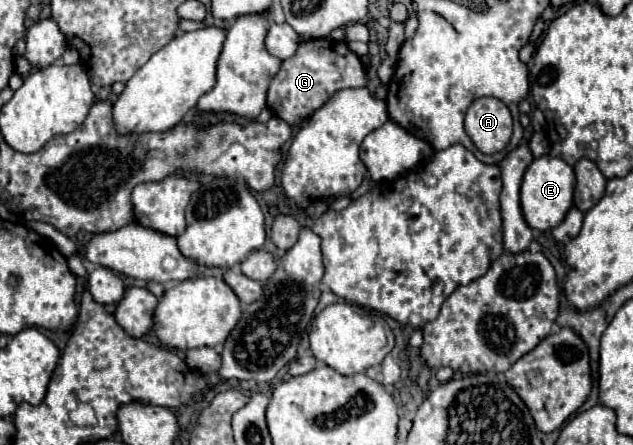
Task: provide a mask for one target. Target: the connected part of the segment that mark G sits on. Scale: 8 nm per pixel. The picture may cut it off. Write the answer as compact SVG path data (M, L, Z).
M314 38L302 42L298 52L284 60L278 74L272 78L268 88L268 108L274 116L282 118L290 126L300 126L306 118L310 118L332 92L342 88L360 88L366 86L366 70L360 58L348 48L342 40L332 38Z

